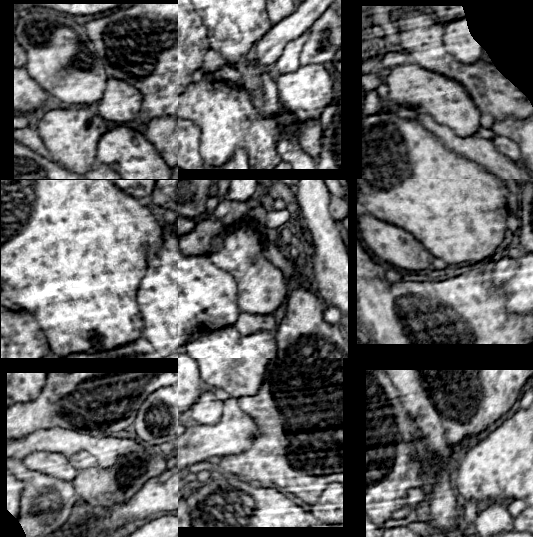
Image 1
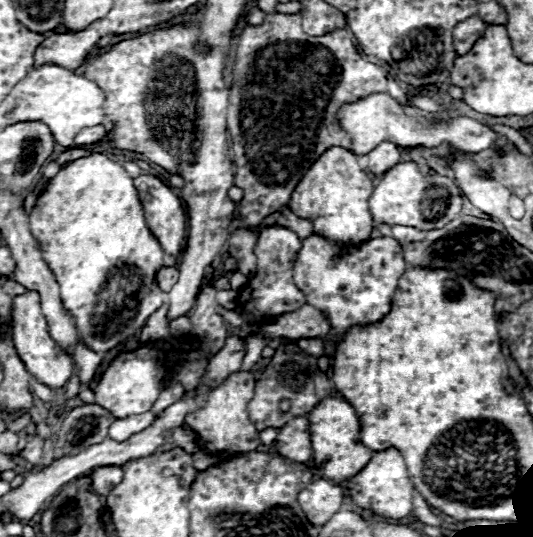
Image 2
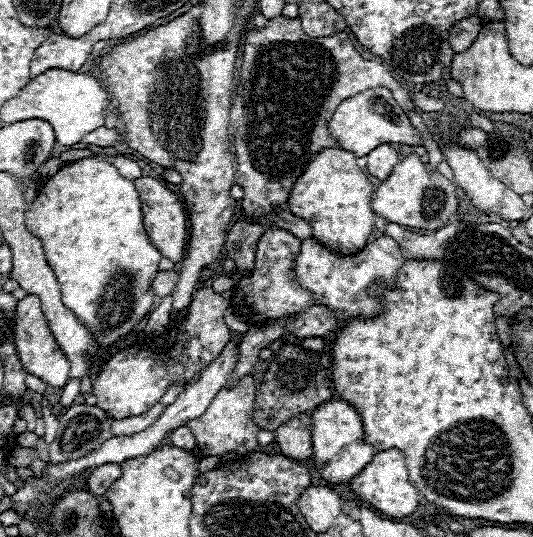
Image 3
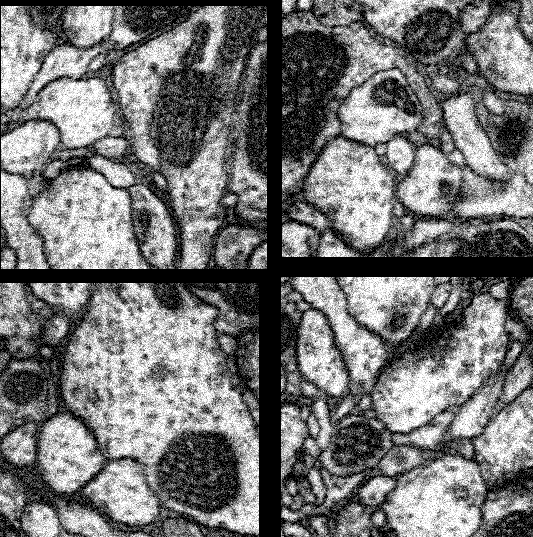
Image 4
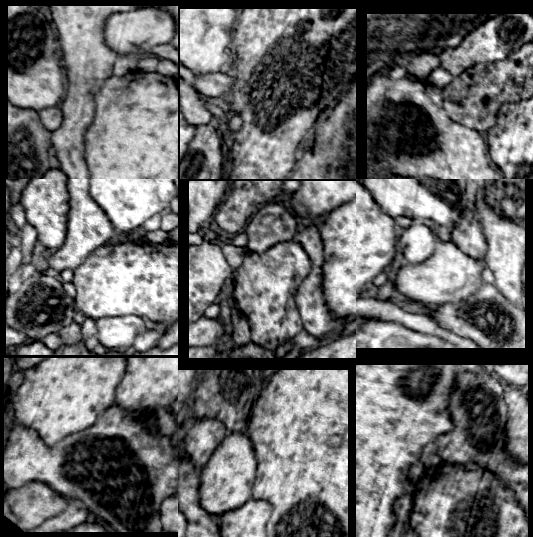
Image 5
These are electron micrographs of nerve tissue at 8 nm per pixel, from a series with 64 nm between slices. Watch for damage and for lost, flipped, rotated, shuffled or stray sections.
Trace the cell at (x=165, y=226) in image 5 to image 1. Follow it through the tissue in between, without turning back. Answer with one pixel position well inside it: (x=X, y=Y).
(x=338, y=207)

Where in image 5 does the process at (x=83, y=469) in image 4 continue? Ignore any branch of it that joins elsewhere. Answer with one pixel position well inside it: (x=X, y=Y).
(x=227, y=479)

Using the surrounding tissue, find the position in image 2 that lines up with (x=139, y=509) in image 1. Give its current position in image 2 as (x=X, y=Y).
(x=499, y=134)

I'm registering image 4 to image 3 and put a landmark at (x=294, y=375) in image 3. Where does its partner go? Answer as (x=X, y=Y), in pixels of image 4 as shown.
(x=22, y=385)

